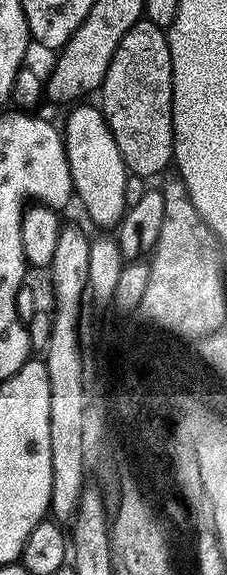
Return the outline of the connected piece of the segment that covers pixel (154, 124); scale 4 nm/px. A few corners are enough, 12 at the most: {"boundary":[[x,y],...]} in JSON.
{"boundary":[[167,32],[124,37],[100,107],[133,176],[174,158]]}

